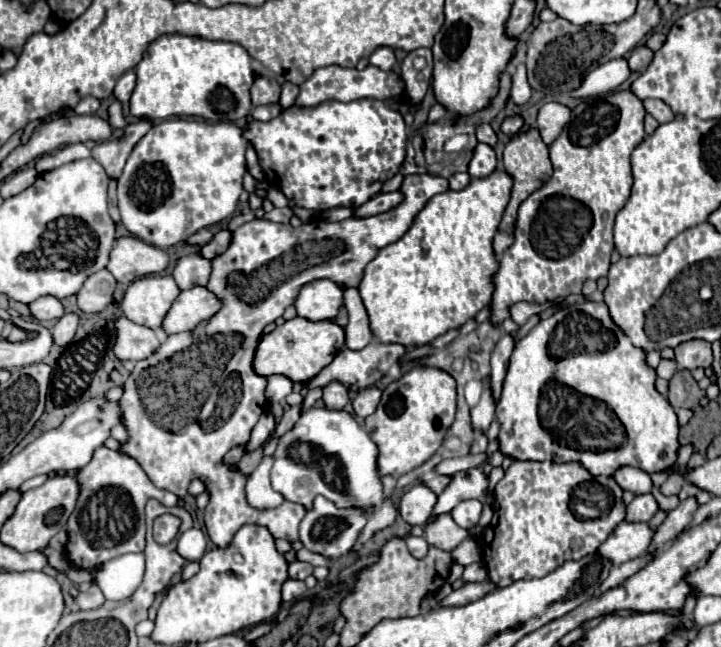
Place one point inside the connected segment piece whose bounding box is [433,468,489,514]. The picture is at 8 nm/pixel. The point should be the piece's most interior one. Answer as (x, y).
(472, 483)

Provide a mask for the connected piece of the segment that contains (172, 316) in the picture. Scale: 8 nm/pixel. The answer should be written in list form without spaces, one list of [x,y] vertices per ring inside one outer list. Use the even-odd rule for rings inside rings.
[[[195,286],[177,296],[167,312],[161,330],[171,336],[185,330],[193,330],[199,322],[211,318],[219,310],[219,300],[203,286]]]

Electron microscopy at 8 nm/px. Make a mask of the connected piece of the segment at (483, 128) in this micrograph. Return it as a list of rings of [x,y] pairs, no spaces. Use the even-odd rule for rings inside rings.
[[[481,124],[481,126],[477,126],[477,140],[479,142],[485,142],[489,146],[495,146],[497,134],[493,132],[493,128],[489,124]]]

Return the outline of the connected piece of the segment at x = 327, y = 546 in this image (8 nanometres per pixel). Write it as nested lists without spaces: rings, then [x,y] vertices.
[[[317,496],[313,500],[313,506],[307,510],[305,518],[301,520],[299,538],[307,550],[335,560],[353,548],[367,520],[369,520],[369,514],[363,508],[339,508],[333,502],[329,502],[327,498]]]

